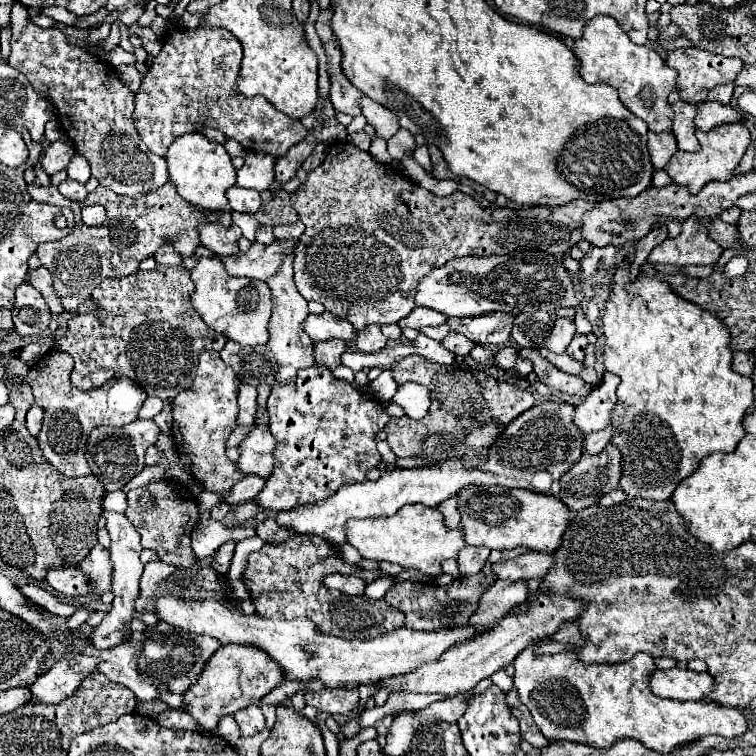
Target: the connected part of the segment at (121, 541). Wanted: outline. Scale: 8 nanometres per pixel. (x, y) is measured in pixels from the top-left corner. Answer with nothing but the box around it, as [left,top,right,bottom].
[90,510,144,650]

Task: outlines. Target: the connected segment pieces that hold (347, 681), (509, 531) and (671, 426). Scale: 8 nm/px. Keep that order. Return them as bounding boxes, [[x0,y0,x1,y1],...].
[[156,594,472,688],[458,486,574,554],[604,262,754,500]]

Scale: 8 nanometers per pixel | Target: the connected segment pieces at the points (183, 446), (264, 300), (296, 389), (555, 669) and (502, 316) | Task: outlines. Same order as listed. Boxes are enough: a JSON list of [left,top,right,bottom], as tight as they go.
[[172,350,244,494],[192,258,272,346],[254,366,390,512],[514,622,746,752],[448,312,512,346]]

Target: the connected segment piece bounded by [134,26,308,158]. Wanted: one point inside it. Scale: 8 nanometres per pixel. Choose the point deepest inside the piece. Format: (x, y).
(192, 82)

